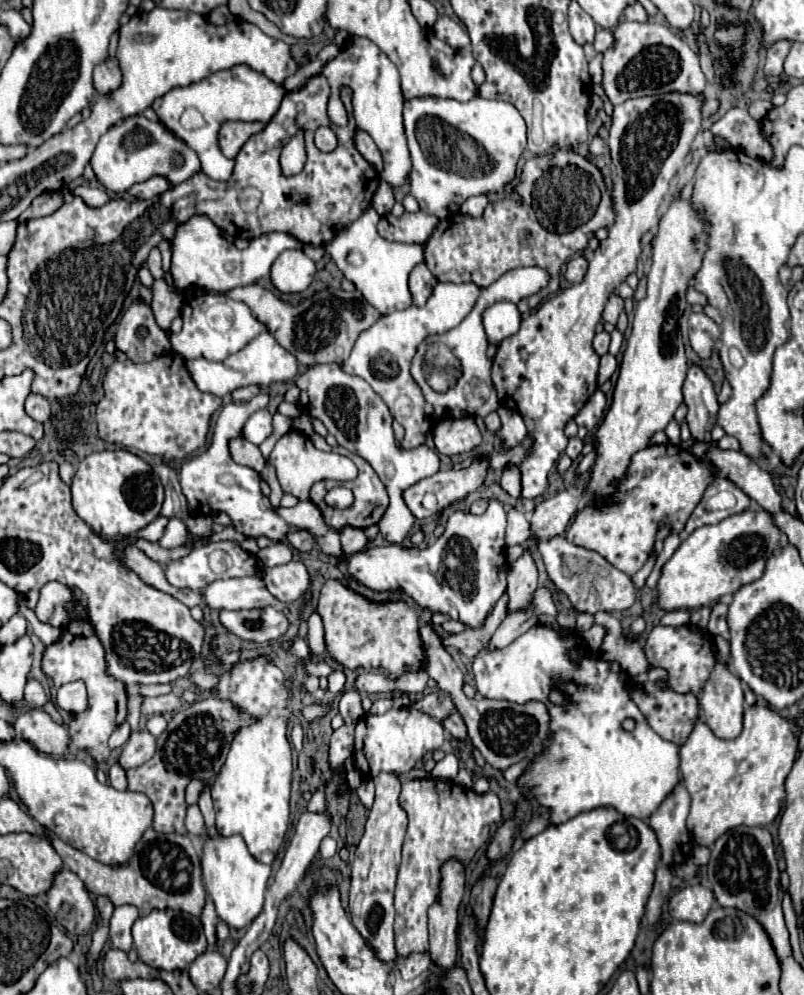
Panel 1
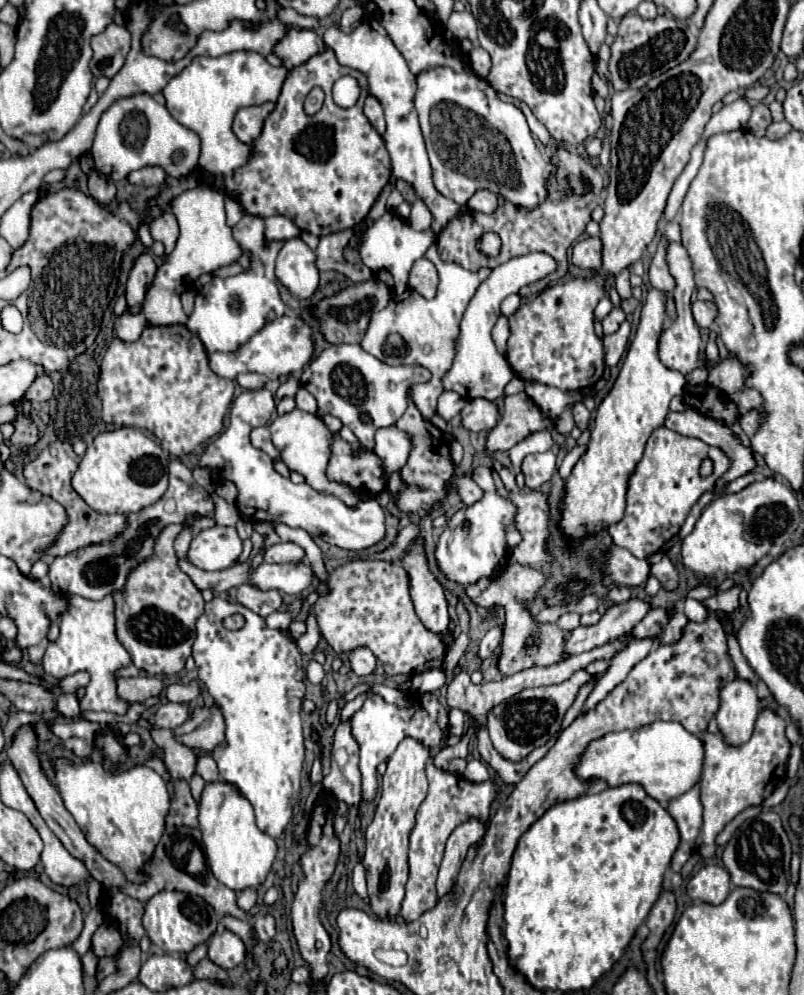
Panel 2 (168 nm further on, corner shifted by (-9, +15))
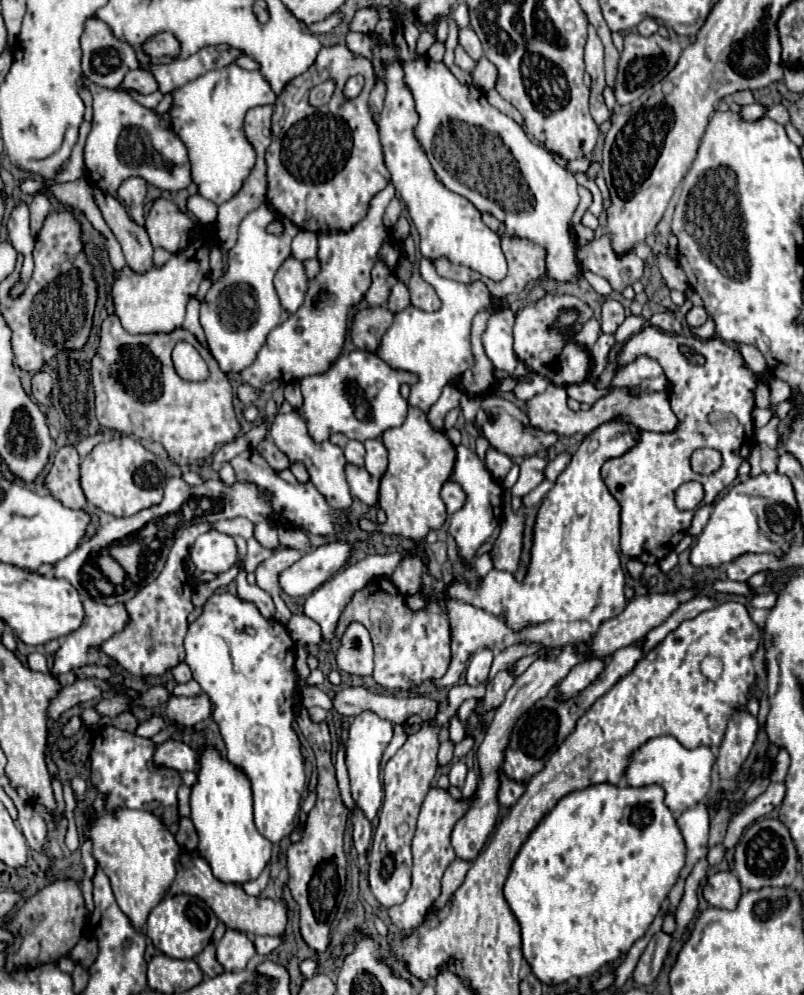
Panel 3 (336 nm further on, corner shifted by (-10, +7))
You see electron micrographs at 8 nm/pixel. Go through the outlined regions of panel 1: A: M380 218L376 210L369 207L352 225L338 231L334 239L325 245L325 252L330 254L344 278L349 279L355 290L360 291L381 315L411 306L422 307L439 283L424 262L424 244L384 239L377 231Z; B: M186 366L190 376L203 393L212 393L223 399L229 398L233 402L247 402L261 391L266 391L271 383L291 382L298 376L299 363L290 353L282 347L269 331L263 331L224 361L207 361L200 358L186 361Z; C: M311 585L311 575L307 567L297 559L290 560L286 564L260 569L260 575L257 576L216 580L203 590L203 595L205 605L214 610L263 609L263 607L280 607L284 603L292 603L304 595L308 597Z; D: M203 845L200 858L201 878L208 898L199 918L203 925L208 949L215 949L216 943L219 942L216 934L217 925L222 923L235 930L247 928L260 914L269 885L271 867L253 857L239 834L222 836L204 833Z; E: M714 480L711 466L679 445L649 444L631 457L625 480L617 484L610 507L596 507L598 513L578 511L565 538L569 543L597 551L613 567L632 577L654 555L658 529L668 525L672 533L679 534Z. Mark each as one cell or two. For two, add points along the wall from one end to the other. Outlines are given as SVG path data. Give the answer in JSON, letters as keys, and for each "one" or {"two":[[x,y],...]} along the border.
{"A":{"two":[[423,262],[419,262],[411,269],[407,280],[413,305]]},"B":{"two":[[262,390],[255,384],[249,384],[236,388],[229,397]]},"C":{"two":[[260,575],[265,587],[280,604]]},"D":{"two":[[208,897],[213,903],[215,913],[220,922]]},"E":"one"}

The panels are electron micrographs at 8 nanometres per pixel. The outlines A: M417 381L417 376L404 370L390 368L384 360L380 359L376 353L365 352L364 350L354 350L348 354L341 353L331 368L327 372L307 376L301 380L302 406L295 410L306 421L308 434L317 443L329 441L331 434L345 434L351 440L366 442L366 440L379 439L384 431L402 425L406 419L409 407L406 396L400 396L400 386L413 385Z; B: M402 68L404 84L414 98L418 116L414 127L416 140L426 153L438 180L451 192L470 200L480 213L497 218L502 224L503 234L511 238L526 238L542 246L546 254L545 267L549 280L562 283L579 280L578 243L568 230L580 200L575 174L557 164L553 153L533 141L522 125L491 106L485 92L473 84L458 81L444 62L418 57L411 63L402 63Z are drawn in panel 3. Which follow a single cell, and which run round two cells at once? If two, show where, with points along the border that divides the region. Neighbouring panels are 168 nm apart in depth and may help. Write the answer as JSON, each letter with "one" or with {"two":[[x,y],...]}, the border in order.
{"A":"one","B":"one"}

